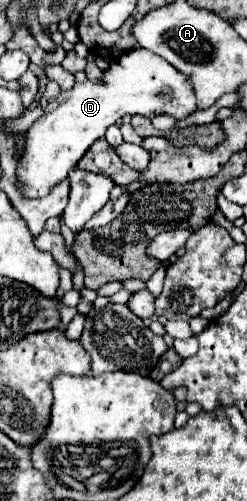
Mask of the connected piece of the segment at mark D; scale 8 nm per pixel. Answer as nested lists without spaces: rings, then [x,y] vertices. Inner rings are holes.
[[[134,48],[132,52],[126,52],[126,56],[120,56],[120,60],[112,62],[108,70],[104,70],[102,80],[84,80],[74,84],[72,90],[60,92],[58,96],[48,100],[48,106],[44,108],[44,114],[32,124],[26,136],[26,144],[22,148],[22,158],[18,160],[16,176],[20,182],[20,190],[30,198],[30,196],[46,196],[54,184],[64,180],[78,164],[78,160],[84,156],[84,152],[100,138],[104,138],[106,128],[116,124],[124,114],[140,114],[146,118],[154,118],[160,114],[168,114],[176,120],[184,120],[190,114],[198,110],[198,104],[194,100],[194,88],[190,88],[190,82],[172,68],[170,62],[162,60],[158,54],[146,50],[146,48]]]

